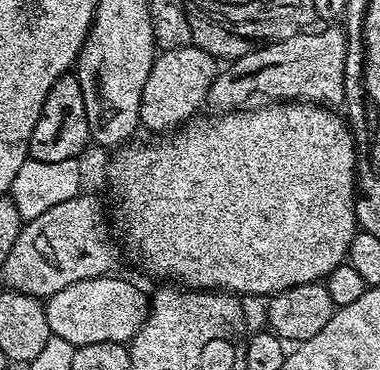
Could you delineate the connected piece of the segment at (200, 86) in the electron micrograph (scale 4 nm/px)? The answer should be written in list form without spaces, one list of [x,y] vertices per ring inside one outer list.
[[[187,45],[177,49],[166,49],[156,54],[156,60],[150,67],[150,75],[146,79],[146,87],[142,91],[140,100],[140,124],[146,130],[152,131],[172,131],[184,124],[185,121],[191,121],[192,118],[201,112],[200,104],[203,106],[208,100],[210,87],[216,81],[218,72],[218,62],[215,57],[206,55],[196,45]]]

